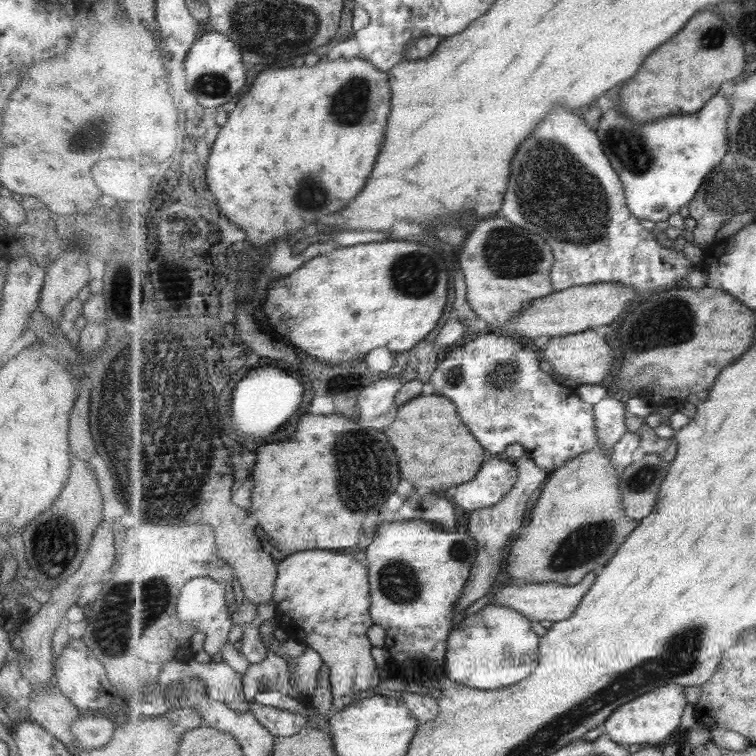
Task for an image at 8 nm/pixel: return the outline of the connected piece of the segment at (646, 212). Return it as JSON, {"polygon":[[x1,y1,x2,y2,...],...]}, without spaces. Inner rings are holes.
{"polygon":[[718,94,701,111,658,118,643,124,628,117,619,98,604,110,598,129,603,148,626,188,628,207,640,219,668,221,698,194,706,176,728,156,730,97]]}

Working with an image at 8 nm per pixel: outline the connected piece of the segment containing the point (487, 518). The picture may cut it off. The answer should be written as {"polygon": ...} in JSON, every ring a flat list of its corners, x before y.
{"polygon":[[529,455,516,459,515,464,519,472,519,482,513,487,513,490,503,499,503,502,495,507,481,508,481,510,470,511,467,531,477,542,477,557,470,579,468,580,465,591,458,604,455,605,455,614,469,608,483,596,491,592,491,586,497,583,497,578,501,574,503,558,505,558,505,548,509,538,513,534,519,533,523,526,525,512,529,508,529,500,536,498,537,493,543,487,547,479,550,478,550,472,539,469,539,465,533,461]]}

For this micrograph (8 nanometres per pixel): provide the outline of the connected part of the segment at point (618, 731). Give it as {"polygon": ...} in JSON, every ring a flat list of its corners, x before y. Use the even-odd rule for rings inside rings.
{"polygon":[[671,683,619,707,610,719,606,721,602,729,607,734,610,734,617,744,622,744,623,746,628,746,629,744,652,746,663,742,669,736,671,737,677,728,681,729,681,716,683,716,685,708,687,708,685,687]]}

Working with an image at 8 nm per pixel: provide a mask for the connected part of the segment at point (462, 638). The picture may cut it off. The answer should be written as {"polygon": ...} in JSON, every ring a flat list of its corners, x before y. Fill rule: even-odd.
{"polygon":[[487,604,480,611,465,616,451,631,446,652,446,674,451,680,479,690,506,689,531,676,540,663,540,636,535,634,531,620,513,607]]}

